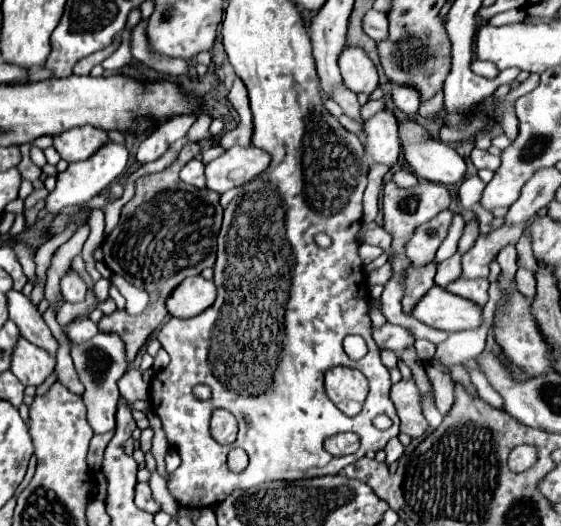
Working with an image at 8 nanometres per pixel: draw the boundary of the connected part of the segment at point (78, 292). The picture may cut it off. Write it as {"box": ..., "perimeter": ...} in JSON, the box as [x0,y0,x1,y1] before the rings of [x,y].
{"box":[60,272,88,302],"perimeter":[[[66,272],[60,280],[60,288],[62,288],[62,296],[66,302],[84,302],[86,294],[88,294],[88,286],[84,284],[84,280],[76,274],[76,272]]]}

